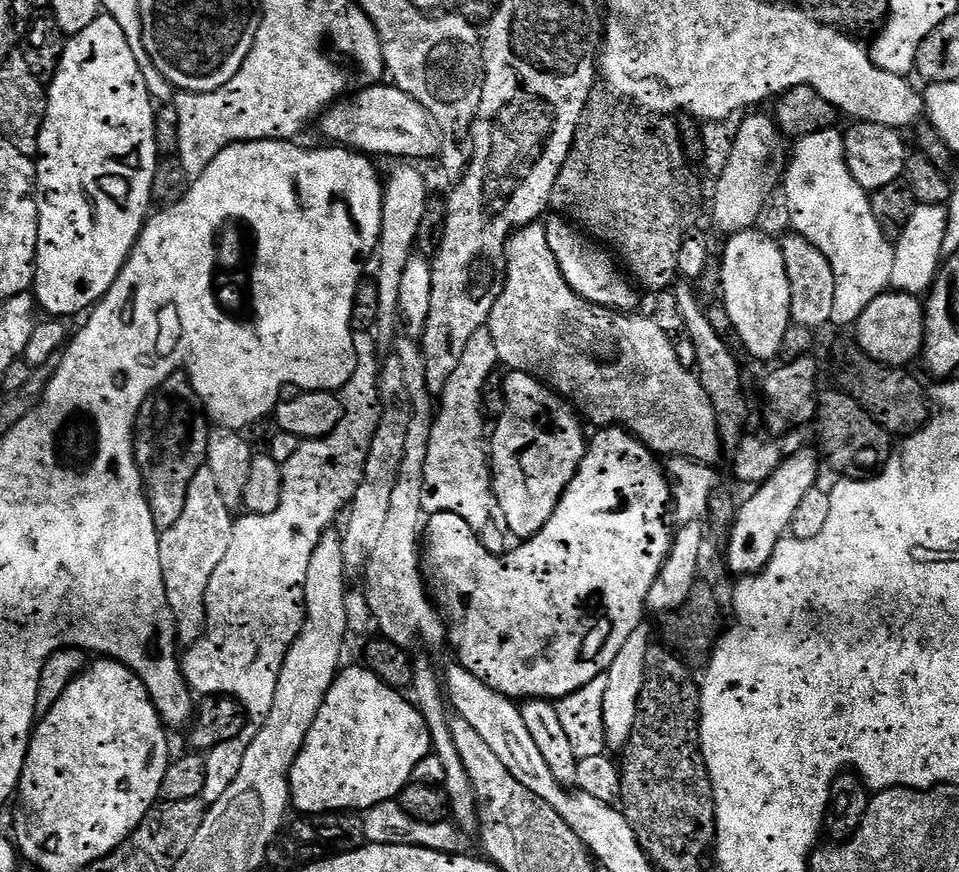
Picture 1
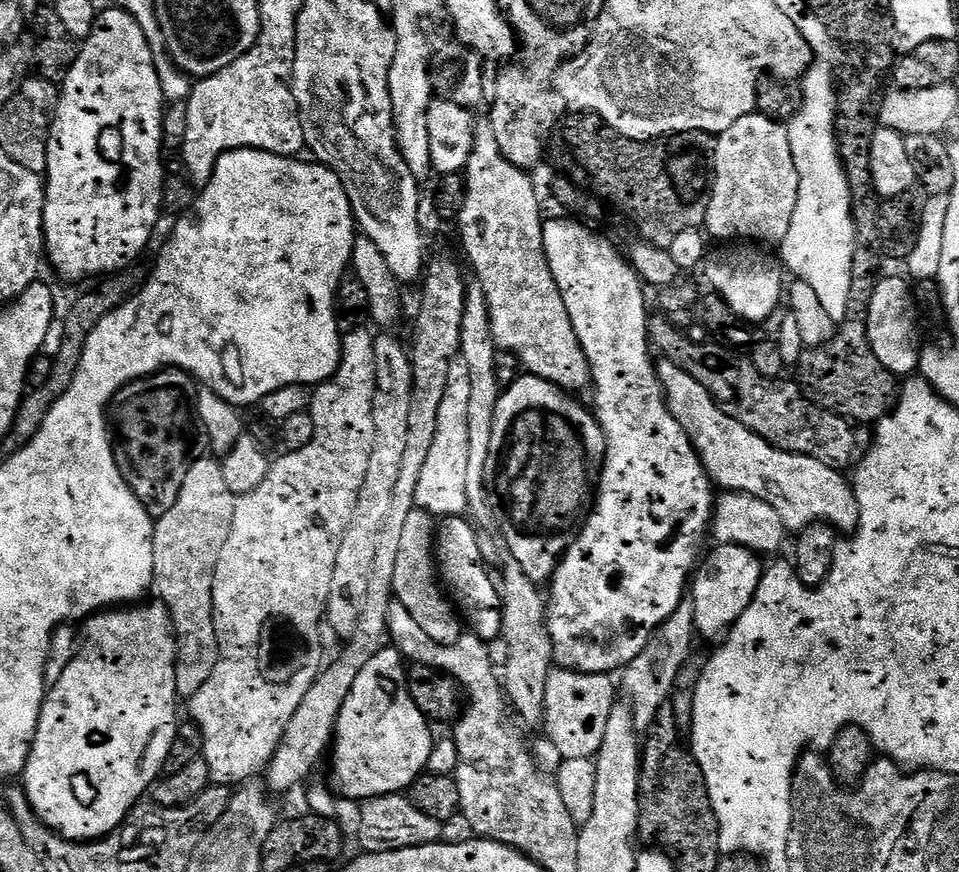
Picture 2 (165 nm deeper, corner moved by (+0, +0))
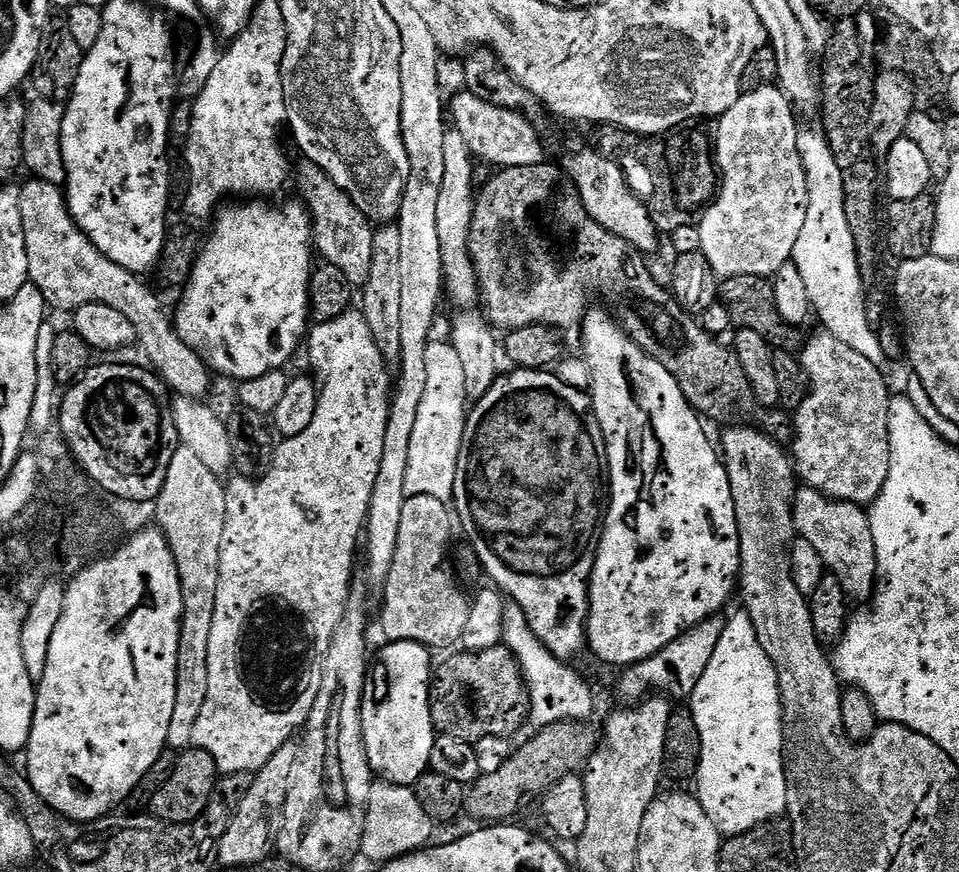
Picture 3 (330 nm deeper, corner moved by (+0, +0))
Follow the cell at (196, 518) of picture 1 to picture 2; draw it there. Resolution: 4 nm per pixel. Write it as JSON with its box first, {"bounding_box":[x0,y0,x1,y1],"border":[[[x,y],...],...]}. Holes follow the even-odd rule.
{"bounding_box":[152,458,238,701],"border":[[[201,458],[190,466],[182,494],[171,510],[166,510],[152,530],[154,538],[154,592],[168,608],[172,630],[176,633],[176,694],[181,701],[192,699],[220,660],[218,634],[214,626],[214,574],[222,546],[230,538],[238,497],[226,486],[221,461]]]}

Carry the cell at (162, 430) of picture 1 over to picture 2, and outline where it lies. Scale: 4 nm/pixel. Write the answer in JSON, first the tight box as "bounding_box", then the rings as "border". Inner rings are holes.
{"bounding_box":[114,368,209,518],"border":[[[166,368],[155,376],[136,381],[134,388],[140,393],[121,406],[120,417],[114,420],[116,465],[122,478],[126,478],[130,490],[134,490],[138,502],[142,502],[153,518],[159,518],[174,507],[174,502],[178,502],[178,494],[182,494],[182,482],[186,482],[190,466],[209,451],[208,434],[196,409],[198,384],[189,373],[178,368]]]}

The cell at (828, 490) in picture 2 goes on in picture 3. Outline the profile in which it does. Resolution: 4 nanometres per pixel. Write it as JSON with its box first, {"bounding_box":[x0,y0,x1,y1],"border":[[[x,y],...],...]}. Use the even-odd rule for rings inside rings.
{"bounding_box":[792,486,876,601],"border":[[[804,486],[797,491],[796,499],[792,505],[792,517],[796,523],[799,539],[810,542],[814,550],[822,558],[825,569],[842,582],[842,590],[848,595],[849,601],[871,601],[876,590],[876,551],[874,550],[874,534],[870,530],[868,513],[861,505],[851,504],[845,500],[834,500],[823,492]]]}

